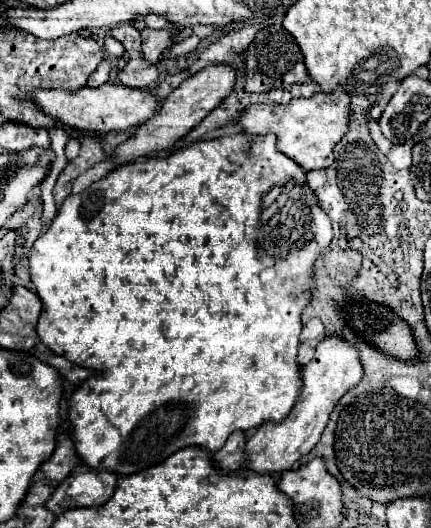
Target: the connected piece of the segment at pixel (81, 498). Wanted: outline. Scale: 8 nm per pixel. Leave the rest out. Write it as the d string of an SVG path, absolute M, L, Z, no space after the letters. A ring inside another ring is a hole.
M88 468L86 472L82 472L78 476L74 476L74 472L72 472L66 480L70 480L66 494L76 500L74 508L92 506L90 500L98 500L104 494L104 484L102 484L98 472L94 472L92 468Z

